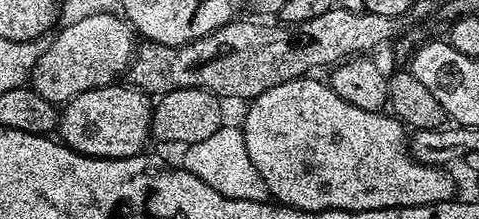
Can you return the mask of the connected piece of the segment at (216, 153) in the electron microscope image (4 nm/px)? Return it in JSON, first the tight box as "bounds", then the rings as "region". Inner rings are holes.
{"bounds":[184,125,270,203],"region":[[[222,125],[215,133],[211,133],[211,137],[198,143],[188,144],[184,151],[184,170],[199,177],[199,181],[211,185],[211,189],[215,189],[223,197],[260,203],[270,198],[267,181],[259,177],[259,169],[255,169],[255,161],[251,161],[251,153],[247,153],[245,133],[240,126]]]}

